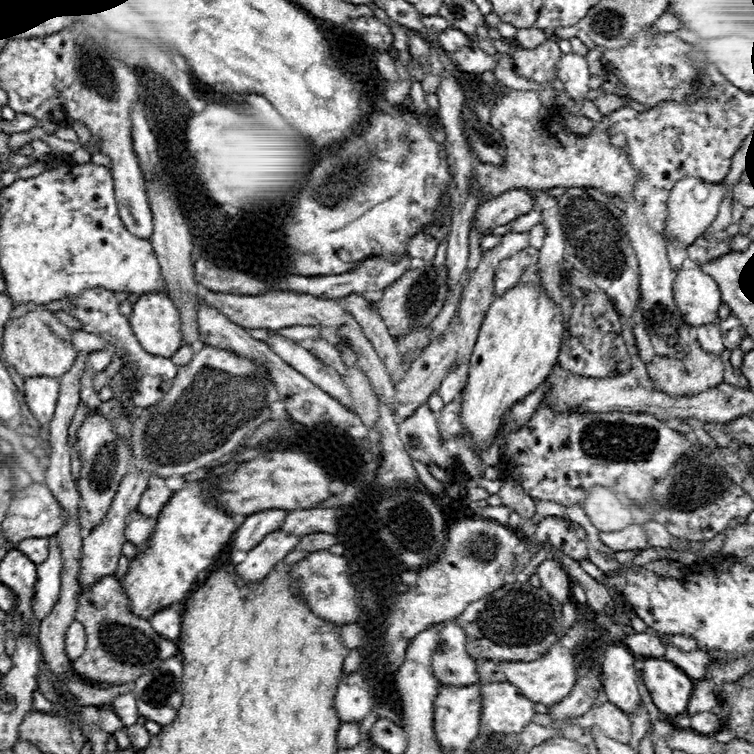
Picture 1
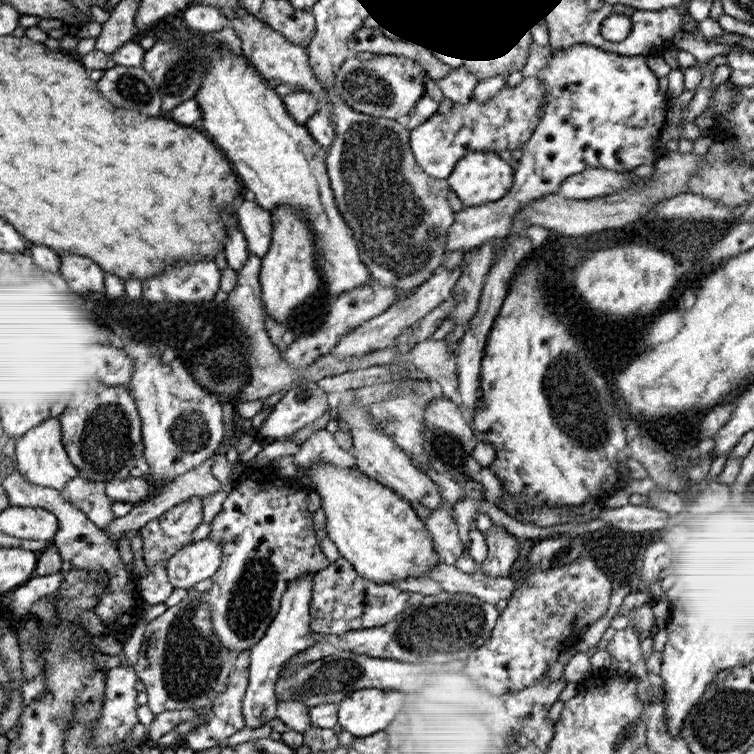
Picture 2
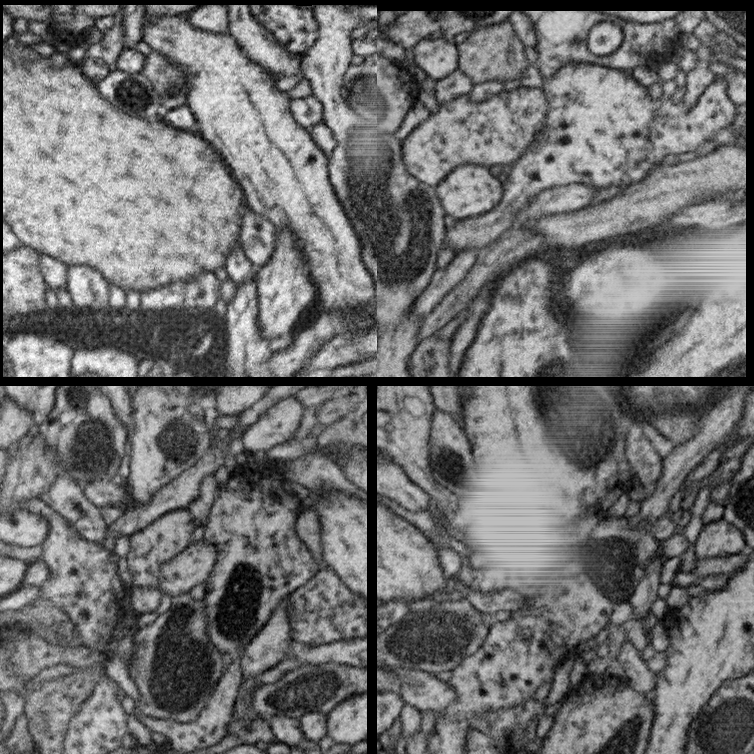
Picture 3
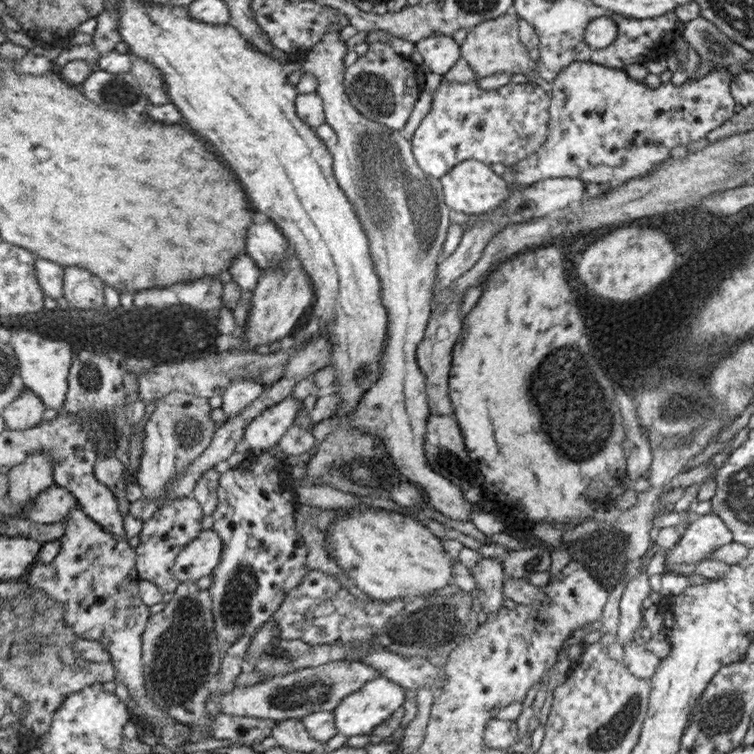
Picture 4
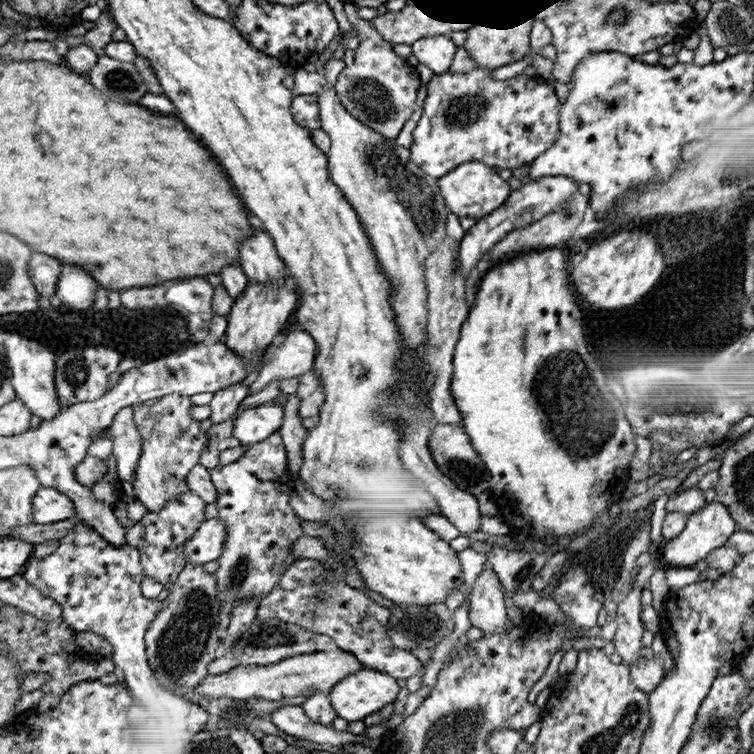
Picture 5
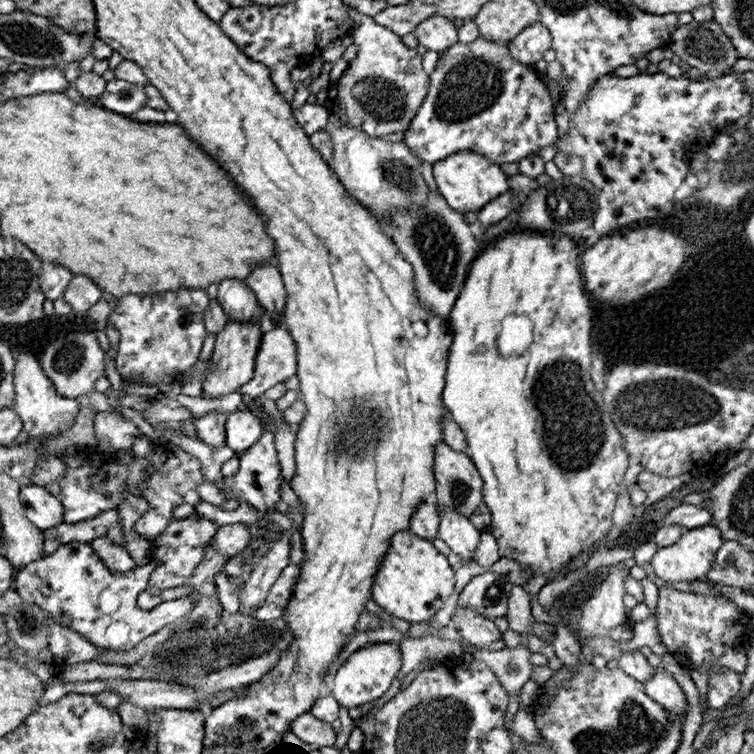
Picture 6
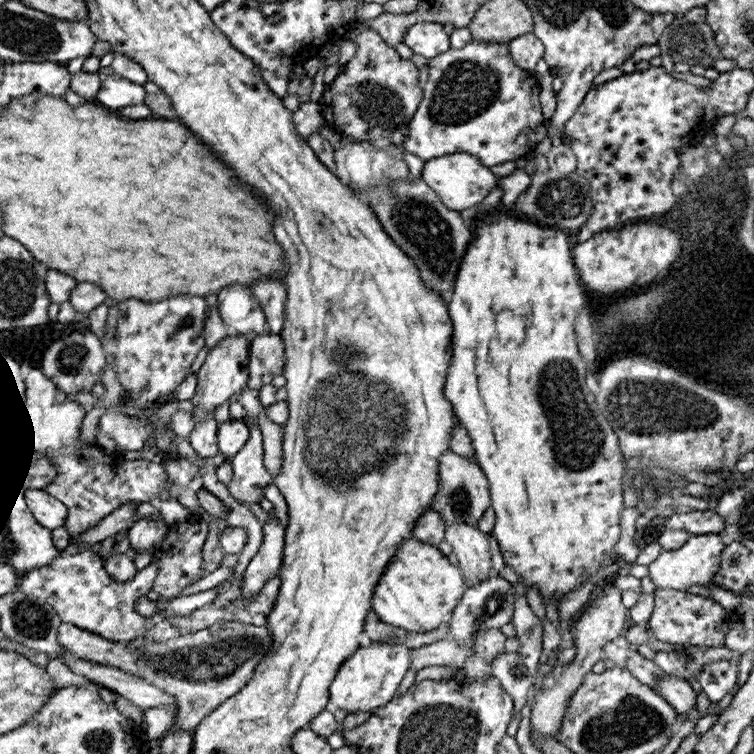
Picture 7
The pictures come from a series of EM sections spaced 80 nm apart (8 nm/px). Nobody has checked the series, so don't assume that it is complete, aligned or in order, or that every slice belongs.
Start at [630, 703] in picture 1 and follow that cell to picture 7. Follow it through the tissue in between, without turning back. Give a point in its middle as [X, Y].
[52, 514]

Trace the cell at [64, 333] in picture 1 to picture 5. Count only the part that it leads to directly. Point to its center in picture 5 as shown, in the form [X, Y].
[501, 39]

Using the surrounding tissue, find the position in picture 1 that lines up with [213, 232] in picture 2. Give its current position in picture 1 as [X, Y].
[280, 571]

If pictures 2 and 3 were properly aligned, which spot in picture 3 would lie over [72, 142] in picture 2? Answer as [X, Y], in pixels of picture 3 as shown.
[74, 146]

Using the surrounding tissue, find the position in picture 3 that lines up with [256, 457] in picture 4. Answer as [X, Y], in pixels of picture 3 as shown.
[250, 464]

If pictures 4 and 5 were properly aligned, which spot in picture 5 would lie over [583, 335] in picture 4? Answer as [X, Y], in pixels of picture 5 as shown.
[581, 340]

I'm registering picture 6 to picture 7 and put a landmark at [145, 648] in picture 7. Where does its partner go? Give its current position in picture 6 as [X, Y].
[143, 648]

